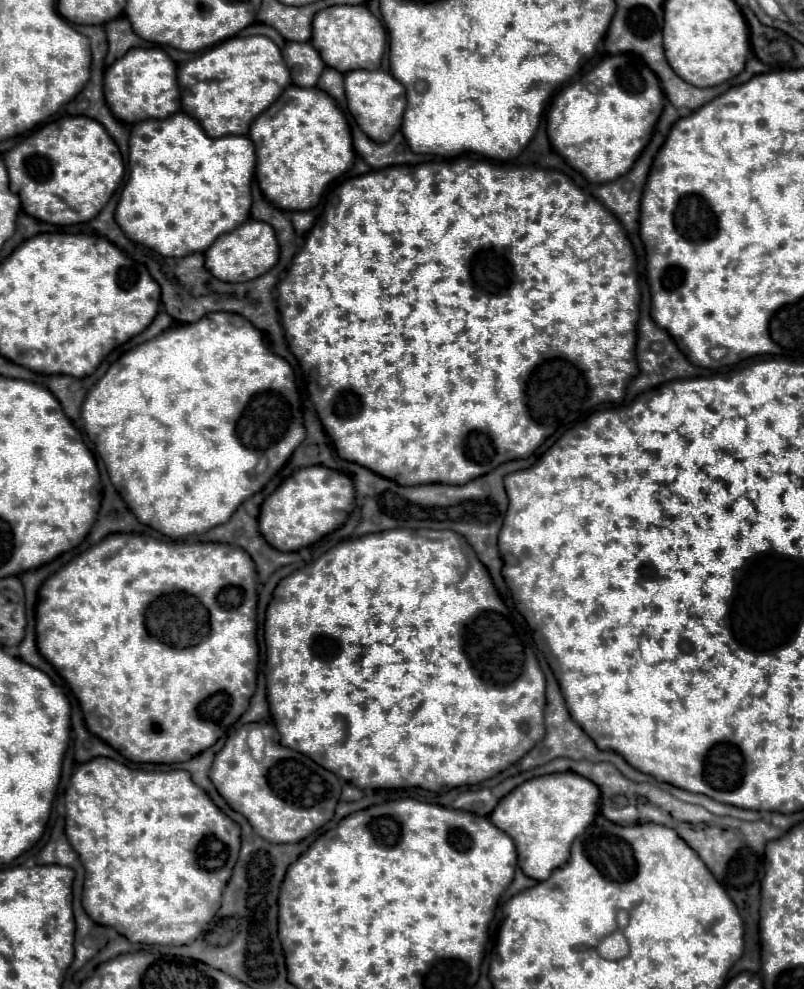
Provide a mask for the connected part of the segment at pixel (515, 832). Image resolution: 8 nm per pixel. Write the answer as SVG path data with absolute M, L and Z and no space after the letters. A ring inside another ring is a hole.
M574 772L550 774L526 780L514 788L490 814L494 826L506 832L518 850L518 866L528 878L546 880L570 860L572 842L594 824L600 814L600 788Z

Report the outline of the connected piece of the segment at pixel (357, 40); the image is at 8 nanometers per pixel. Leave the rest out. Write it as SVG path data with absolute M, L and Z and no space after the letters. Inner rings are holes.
M330 6L320 10L312 22L312 44L318 48L322 60L338 70L350 72L354 68L380 68L386 46L386 30L366 6Z

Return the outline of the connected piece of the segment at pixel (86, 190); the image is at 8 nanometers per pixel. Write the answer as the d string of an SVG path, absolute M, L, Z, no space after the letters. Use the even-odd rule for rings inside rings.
M64 116L60 120L44 124L22 144L12 148L4 156L4 162L10 174L10 190L20 196L22 208L36 220L58 226L90 222L106 206L124 176L124 162L116 142L100 122L86 116Z

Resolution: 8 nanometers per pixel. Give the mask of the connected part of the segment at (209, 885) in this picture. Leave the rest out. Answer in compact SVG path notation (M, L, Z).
M94 758L76 770L72 784L74 784L72 792L76 796L72 796L70 804L68 804L68 810L72 814L66 820L66 836L72 844L72 848L78 852L80 862L86 868L84 894L82 894L82 906L84 906L86 914L100 926L116 928L130 942L164 944L164 946L182 946L182 944L194 942L198 938L198 934L202 932L202 928L214 918L214 912L218 910L218 904L220 904L222 890L232 876L232 870L234 870L234 864L236 864L238 852L240 852L240 826L232 818L228 818L200 786L196 786L192 782L192 778L186 770L170 770L170 772L132 770L126 764L120 764L112 758Z

